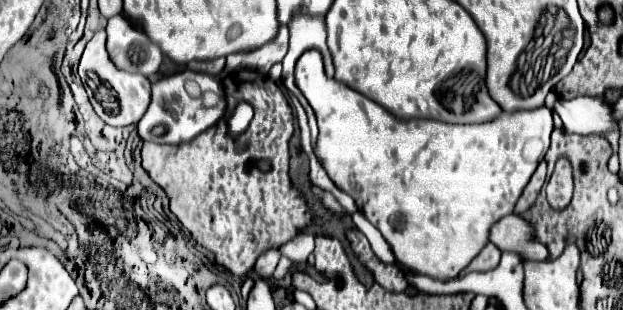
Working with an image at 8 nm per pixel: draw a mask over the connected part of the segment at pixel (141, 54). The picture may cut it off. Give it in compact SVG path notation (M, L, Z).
M138 29L132 31L106 31L108 55L112 63L130 73L152 75L162 63L162 51Z

